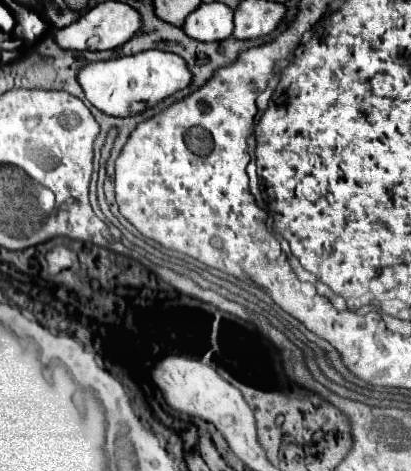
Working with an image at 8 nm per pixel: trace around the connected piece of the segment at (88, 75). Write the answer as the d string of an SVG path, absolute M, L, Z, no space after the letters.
M153 49L129 57L89 63L79 71L77 79L85 91L85 97L99 111L113 117L131 117L139 113L133 109L133 103L141 103L141 107L155 107L177 91L189 87L193 73L189 73L189 65L185 65L185 61L181 61L175 53Z

